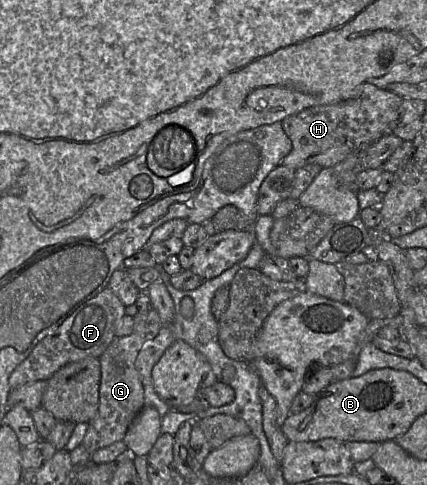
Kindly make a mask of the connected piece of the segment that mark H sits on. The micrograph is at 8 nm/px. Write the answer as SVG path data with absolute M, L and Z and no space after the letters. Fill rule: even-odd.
M364 82L356 97L334 104L312 106L286 117L281 123L284 132L291 139L292 149L280 164L295 170L308 164L317 164L322 168L334 167L349 154L358 152L386 133L391 133L391 128L399 118L402 102L403 98L396 93Z

